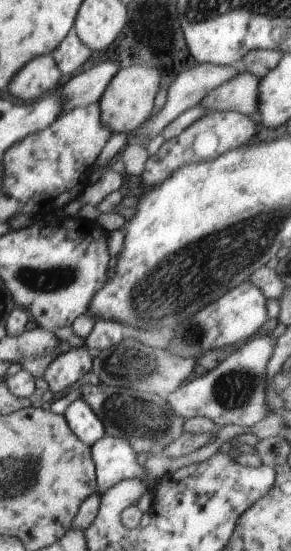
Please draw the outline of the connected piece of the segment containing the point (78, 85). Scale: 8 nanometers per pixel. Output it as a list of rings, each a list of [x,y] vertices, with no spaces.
[[[100,62],[100,64],[84,70],[81,75],[76,74],[69,78],[68,82],[64,82],[62,88],[58,90],[60,94],[66,96],[64,113],[99,102],[102,94],[108,88],[110,80],[118,74],[120,69],[119,62]]]

